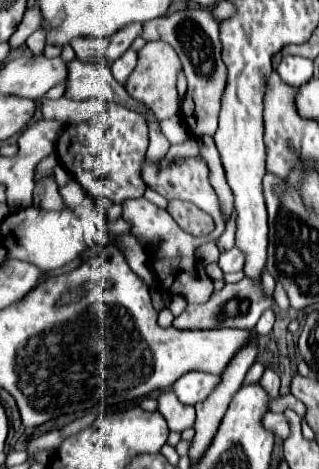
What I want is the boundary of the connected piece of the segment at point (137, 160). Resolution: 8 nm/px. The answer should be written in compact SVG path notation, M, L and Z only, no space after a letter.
M106 103L106 111L96 121L72 123L66 127L64 135L56 143L56 153L62 167L94 197L108 197L114 203L124 203L126 199L142 197L146 185L141 178L141 167L149 146L148 125L143 117L135 111Z

